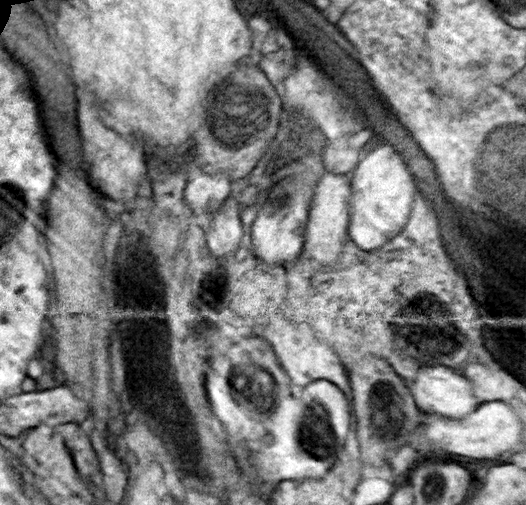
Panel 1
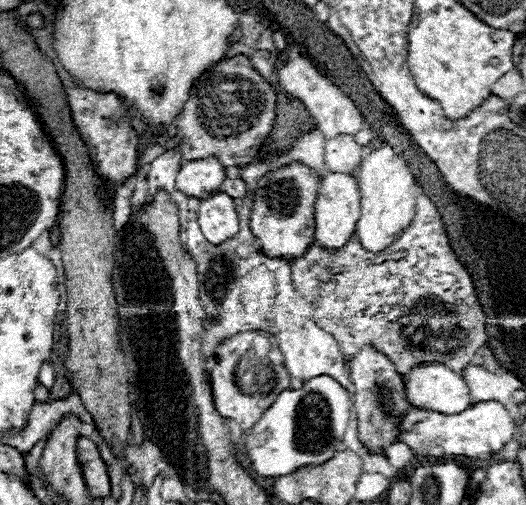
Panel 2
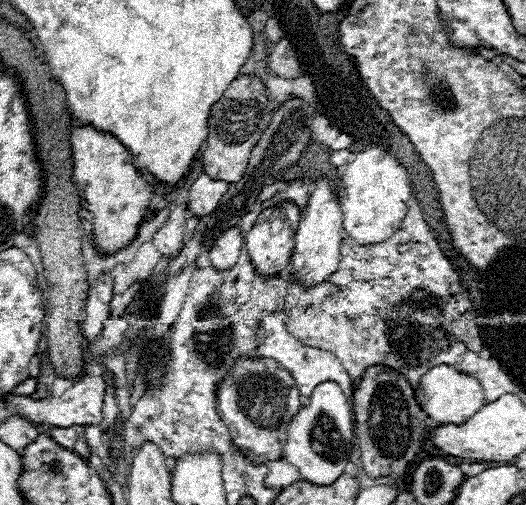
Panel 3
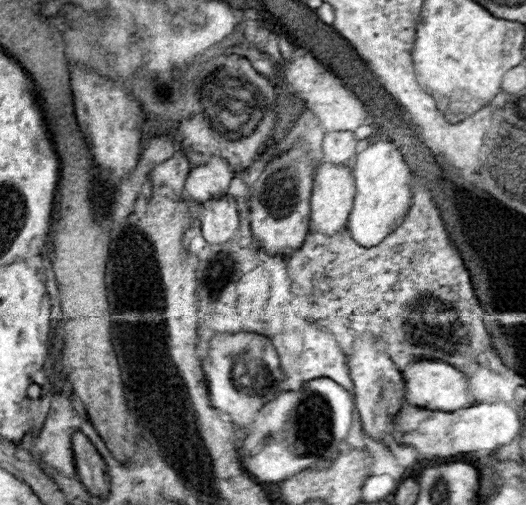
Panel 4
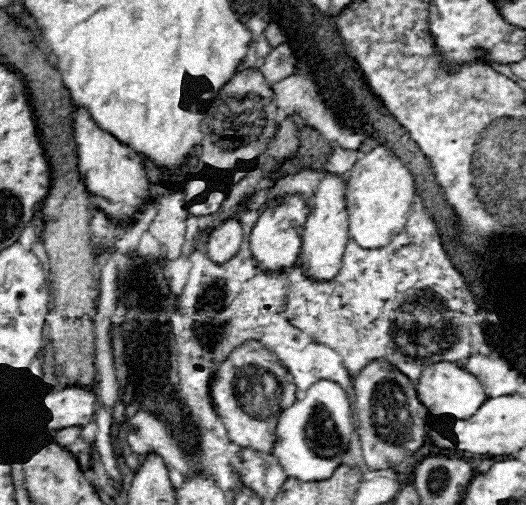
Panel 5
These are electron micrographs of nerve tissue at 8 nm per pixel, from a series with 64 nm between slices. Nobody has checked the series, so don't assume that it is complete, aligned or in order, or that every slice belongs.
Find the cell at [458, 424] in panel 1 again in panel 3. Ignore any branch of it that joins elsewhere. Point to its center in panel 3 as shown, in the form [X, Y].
[500, 431]

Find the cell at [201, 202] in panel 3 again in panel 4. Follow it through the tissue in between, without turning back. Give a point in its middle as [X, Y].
[211, 180]

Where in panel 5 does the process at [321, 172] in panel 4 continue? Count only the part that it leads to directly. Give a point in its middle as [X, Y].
[325, 235]

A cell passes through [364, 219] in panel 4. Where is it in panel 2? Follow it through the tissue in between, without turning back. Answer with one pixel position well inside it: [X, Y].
[388, 191]

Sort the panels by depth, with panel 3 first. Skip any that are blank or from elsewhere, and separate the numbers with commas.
3, 5, 1, 2, 4

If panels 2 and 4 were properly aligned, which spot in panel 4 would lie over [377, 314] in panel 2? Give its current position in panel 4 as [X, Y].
[374, 312]

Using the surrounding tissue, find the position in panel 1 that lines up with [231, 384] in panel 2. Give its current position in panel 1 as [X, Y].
[226, 387]

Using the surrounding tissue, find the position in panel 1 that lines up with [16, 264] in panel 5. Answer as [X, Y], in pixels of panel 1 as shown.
[16, 259]

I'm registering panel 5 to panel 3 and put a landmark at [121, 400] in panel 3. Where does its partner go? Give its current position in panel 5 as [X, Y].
[118, 400]

